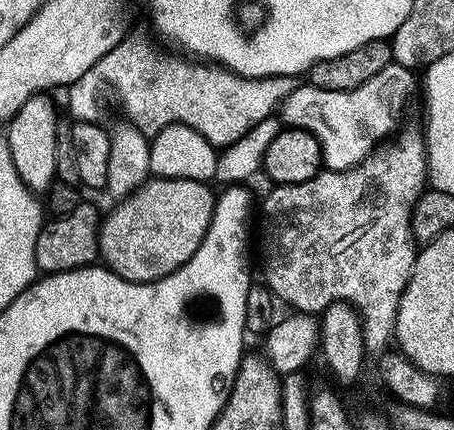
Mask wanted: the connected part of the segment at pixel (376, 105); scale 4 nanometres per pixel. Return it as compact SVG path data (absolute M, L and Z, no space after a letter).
M389 63L378 71L378 75L350 91L322 91L322 87L300 83L284 98L278 113L284 116L285 126L310 131L322 147L324 165L329 170L339 171L357 164L381 142L393 136L397 128L396 104L407 103L412 93L412 77L413 70Z

